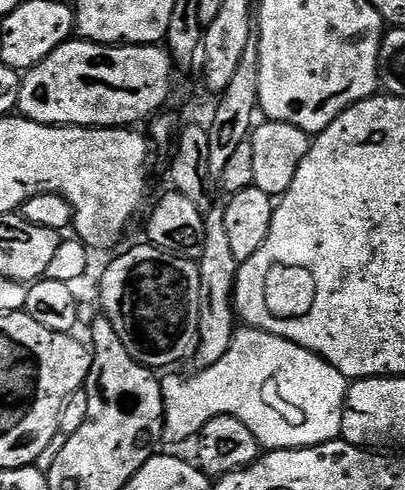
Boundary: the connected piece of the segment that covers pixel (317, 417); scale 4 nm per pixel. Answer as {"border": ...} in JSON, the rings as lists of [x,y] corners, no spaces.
{"border":[[[236,329],[231,337],[229,352],[198,372],[200,374],[193,375],[191,379],[162,379],[164,443],[194,439],[206,422],[226,414],[241,420],[241,424],[245,424],[267,450],[300,450],[304,444],[334,442],[341,435],[341,416],[349,379],[321,356],[281,336],[273,336],[264,330]]]}

